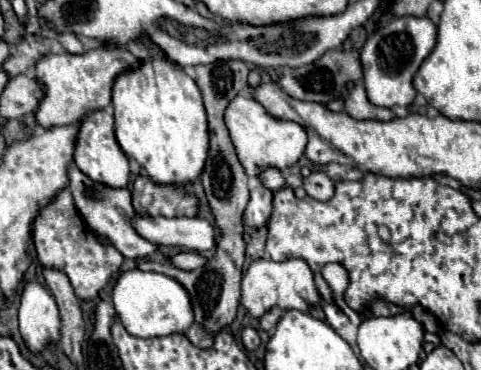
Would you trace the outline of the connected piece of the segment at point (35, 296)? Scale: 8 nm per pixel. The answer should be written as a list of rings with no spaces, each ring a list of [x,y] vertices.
[[[26,282],[24,284],[24,290],[20,296],[18,318],[20,318],[20,334],[32,352],[40,352],[40,350],[44,350],[44,346],[48,342],[56,342],[60,338],[58,306],[56,306],[56,300],[52,298],[50,290],[46,290],[44,284],[38,284],[38,282]]]

